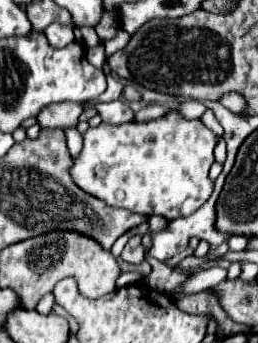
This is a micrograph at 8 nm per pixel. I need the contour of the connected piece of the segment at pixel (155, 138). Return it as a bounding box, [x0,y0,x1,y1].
[71,112,217,220]

